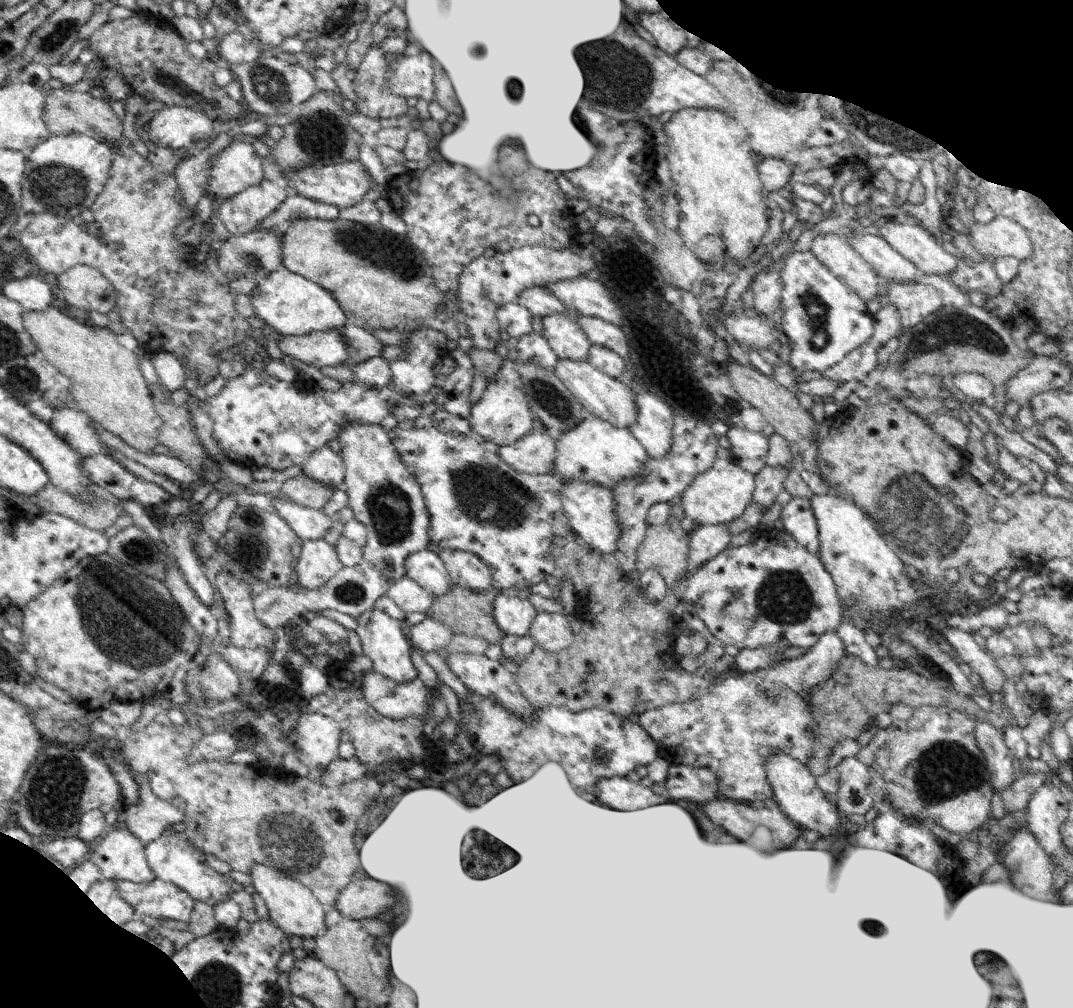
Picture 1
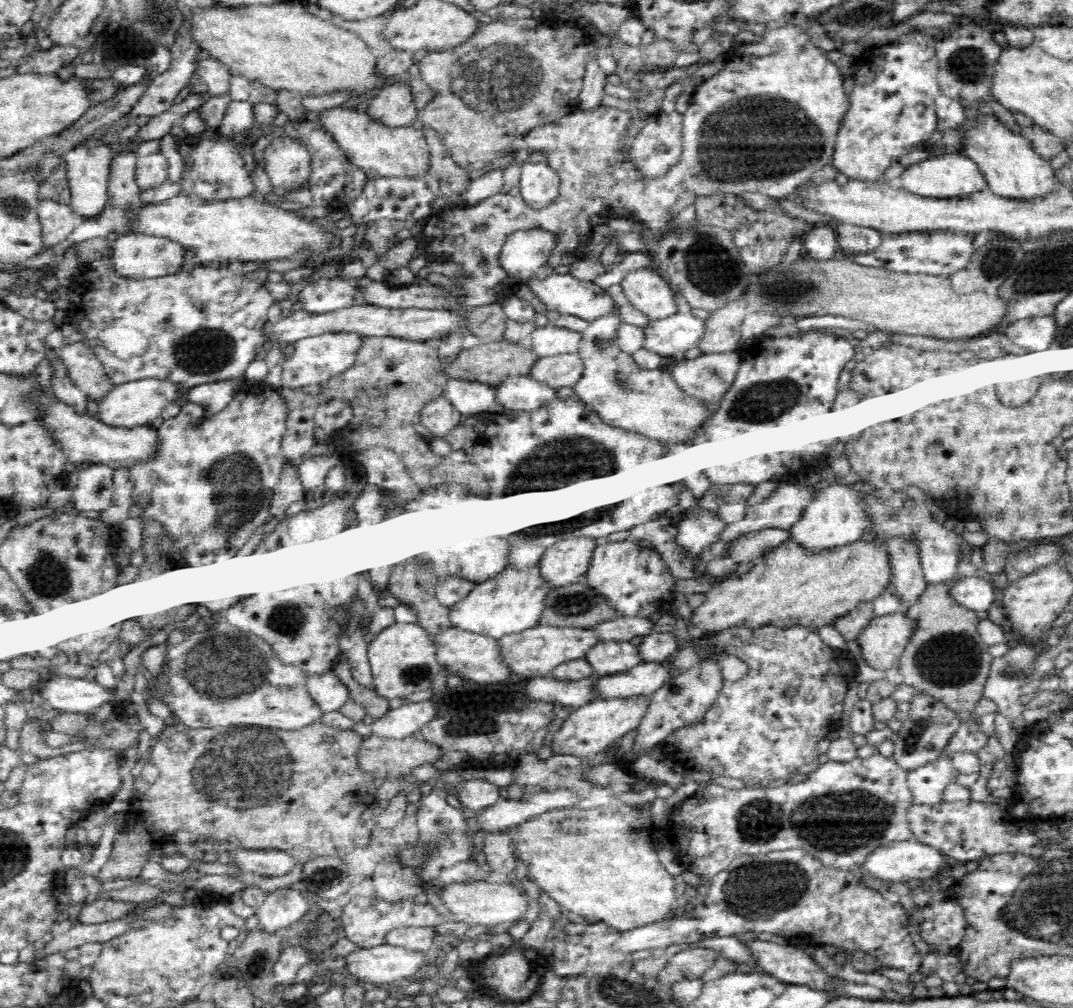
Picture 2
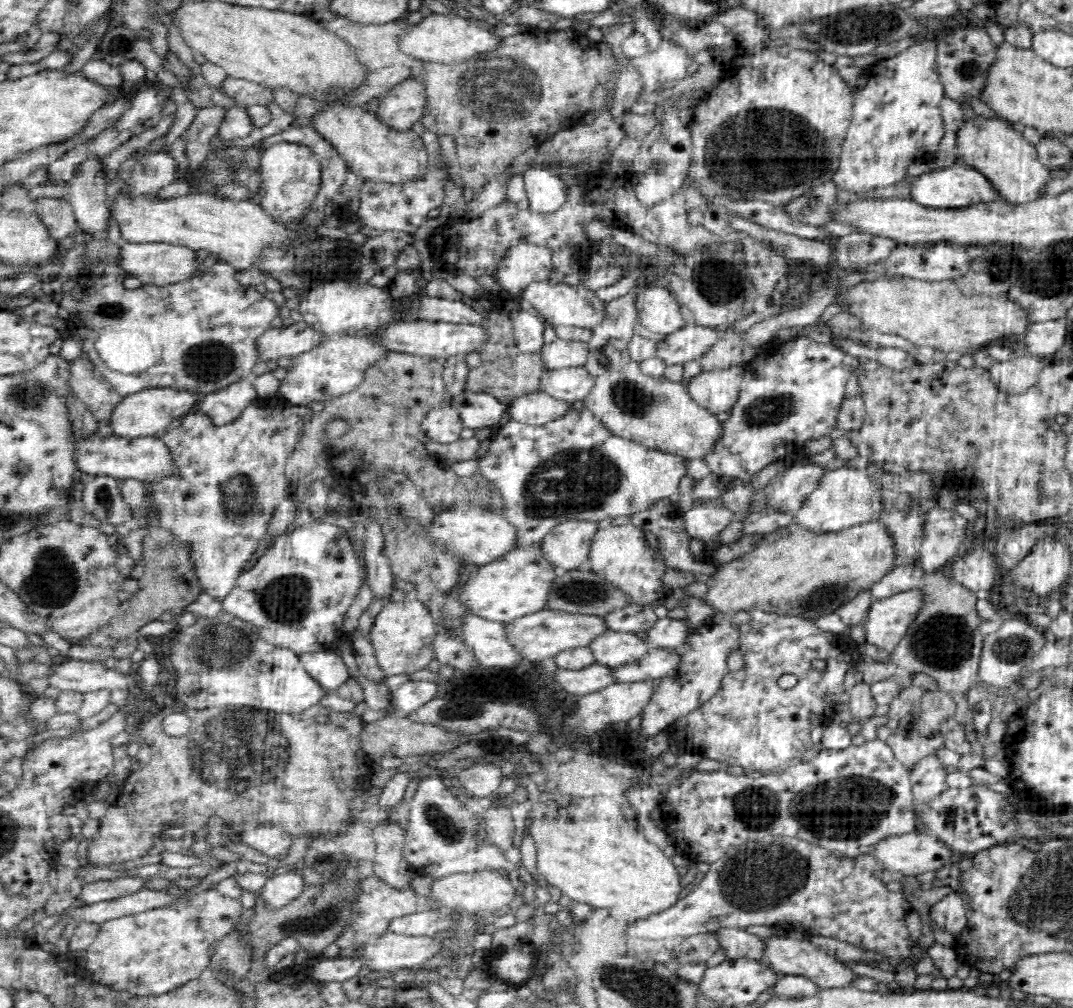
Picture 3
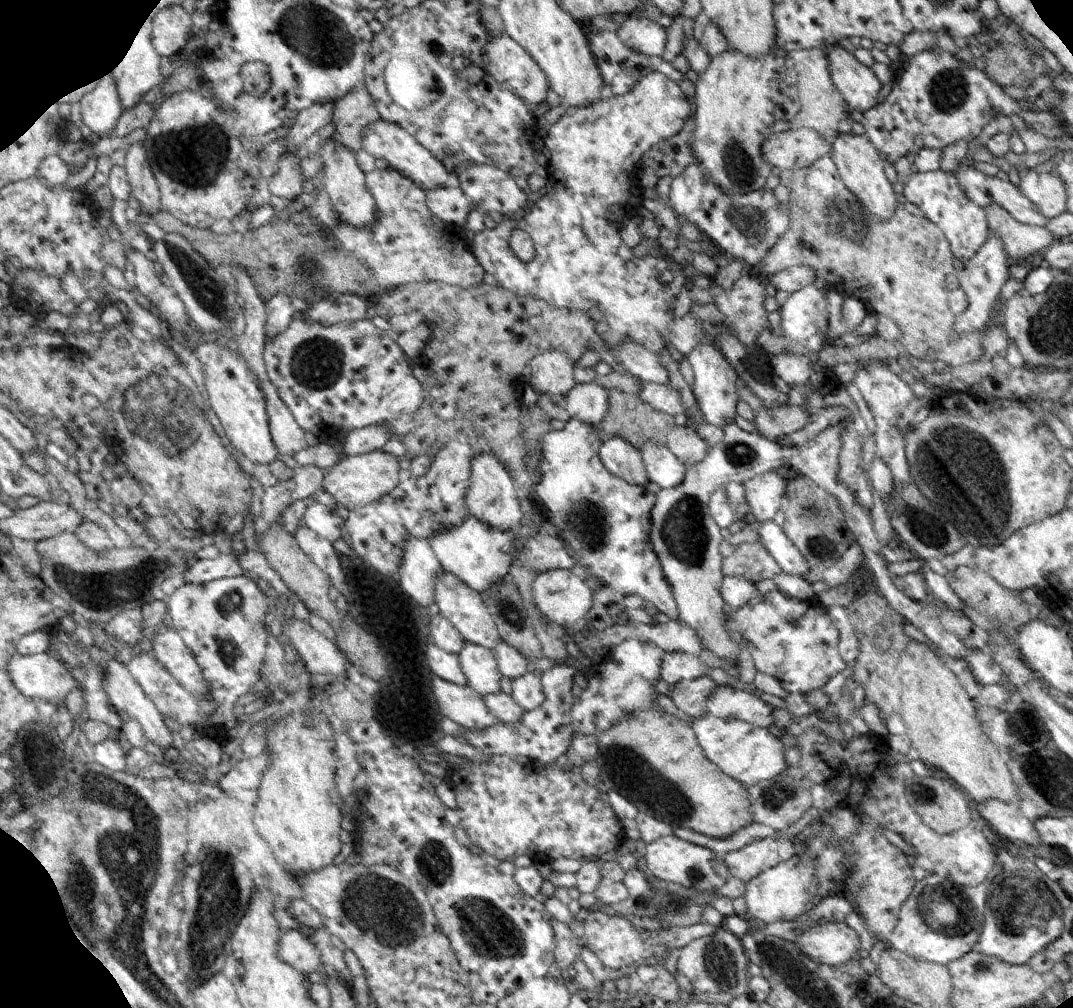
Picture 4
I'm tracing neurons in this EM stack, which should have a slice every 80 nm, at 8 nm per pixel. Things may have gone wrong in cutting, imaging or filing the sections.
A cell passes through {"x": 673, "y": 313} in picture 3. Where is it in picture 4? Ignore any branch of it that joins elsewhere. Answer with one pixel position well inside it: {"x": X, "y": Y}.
{"x": 764, "y": 494}

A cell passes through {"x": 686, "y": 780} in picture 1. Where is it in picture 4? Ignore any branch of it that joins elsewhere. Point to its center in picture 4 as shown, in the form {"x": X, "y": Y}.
{"x": 452, "y": 205}

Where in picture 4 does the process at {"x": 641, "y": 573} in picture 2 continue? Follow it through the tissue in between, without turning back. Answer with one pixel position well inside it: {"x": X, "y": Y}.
{"x": 561, "y": 595}

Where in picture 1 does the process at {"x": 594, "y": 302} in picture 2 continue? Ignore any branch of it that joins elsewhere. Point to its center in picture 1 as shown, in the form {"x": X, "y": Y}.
{"x": 383, "y": 639}

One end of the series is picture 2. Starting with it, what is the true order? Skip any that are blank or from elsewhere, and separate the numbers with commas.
2, 3, 1, 4

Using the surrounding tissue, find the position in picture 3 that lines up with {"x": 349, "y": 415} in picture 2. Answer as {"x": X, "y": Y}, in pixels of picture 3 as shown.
{"x": 353, "y": 432}

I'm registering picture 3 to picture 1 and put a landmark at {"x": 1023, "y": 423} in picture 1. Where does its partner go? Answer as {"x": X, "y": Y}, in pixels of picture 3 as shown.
{"x": 224, "y": 885}

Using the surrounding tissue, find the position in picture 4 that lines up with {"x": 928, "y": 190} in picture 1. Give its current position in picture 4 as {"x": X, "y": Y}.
{"x": 90, "y": 733}

